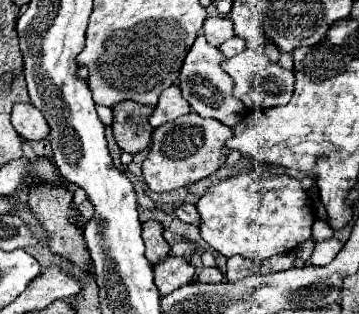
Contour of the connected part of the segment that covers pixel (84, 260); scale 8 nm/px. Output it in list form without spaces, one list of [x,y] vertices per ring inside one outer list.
[[[38,183],[38,187],[30,187],[28,193],[28,205],[32,209],[32,213],[36,215],[38,223],[42,225],[42,229],[46,231],[46,241],[48,247],[54,255],[60,255],[64,259],[68,259],[70,263],[74,263],[76,267],[80,267],[80,271],[88,273],[90,271],[90,251],[84,245],[84,235],[82,235],[82,227],[78,227],[72,217],[78,215],[78,211],[74,211],[74,207],[70,207],[70,199],[72,199],[72,191],[66,191],[64,187],[56,187],[50,183]]]

